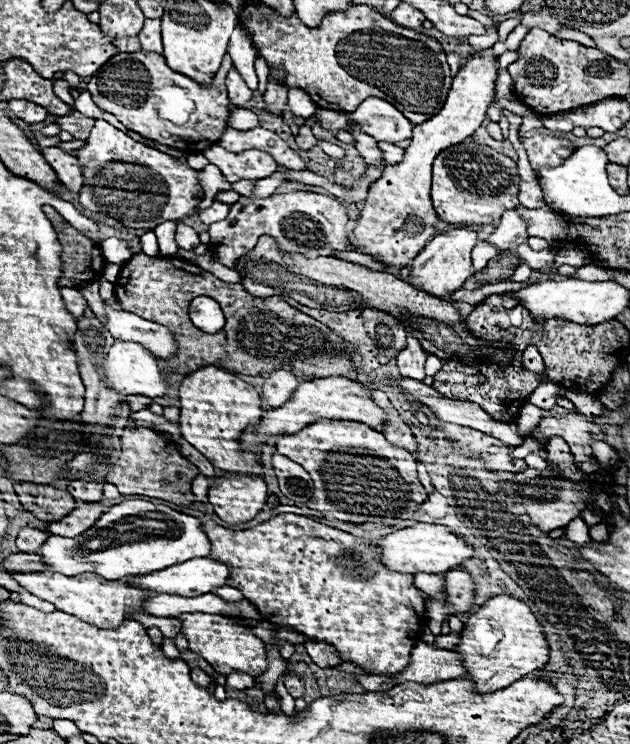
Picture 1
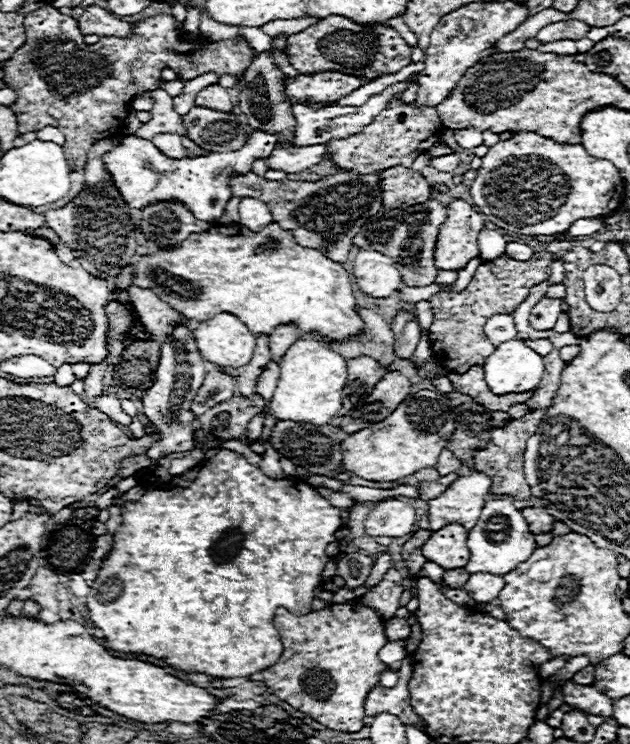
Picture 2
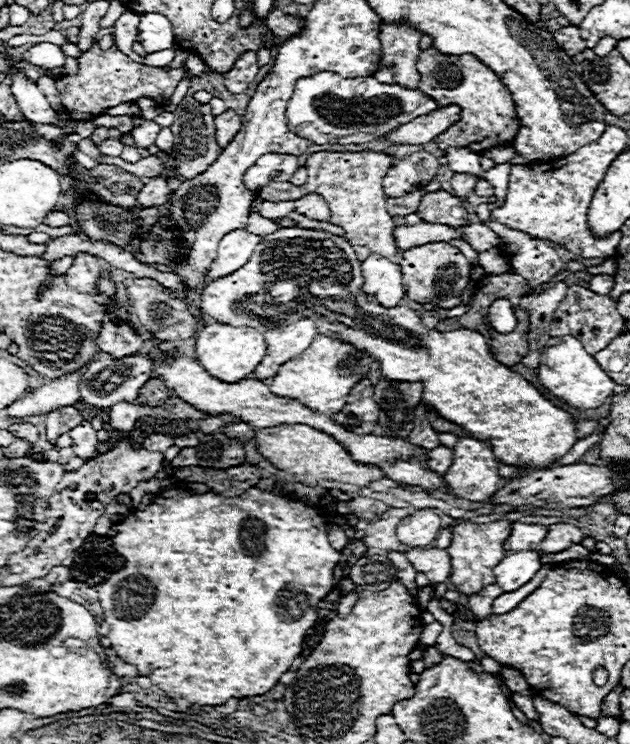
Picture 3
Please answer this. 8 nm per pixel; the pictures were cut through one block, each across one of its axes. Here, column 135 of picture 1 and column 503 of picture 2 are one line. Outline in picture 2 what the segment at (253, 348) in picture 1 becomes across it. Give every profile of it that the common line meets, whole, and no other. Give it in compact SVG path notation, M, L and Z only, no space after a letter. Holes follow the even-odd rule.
M534 252L534 256L526 262L516 262L508 256L500 256L492 262L480 264L466 290L434 294L430 298L434 322L430 326L428 338L436 362L440 362L440 366L456 374L464 374L474 364L484 364L488 354L492 354L494 350L494 346L488 342L482 330L486 318L490 318L492 314L510 314L528 296L534 284L550 276L550 262L556 258L558 256L550 252ZM520 280L526 286L520 286Z

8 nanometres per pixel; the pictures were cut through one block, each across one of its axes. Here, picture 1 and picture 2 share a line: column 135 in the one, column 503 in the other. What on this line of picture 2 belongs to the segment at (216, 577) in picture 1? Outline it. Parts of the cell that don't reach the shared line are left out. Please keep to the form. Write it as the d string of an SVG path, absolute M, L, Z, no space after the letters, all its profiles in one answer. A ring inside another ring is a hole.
M470 574L468 582L462 586L472 600L476 602L492 602L498 598L500 590L504 588L504 578L494 576L494 574Z

